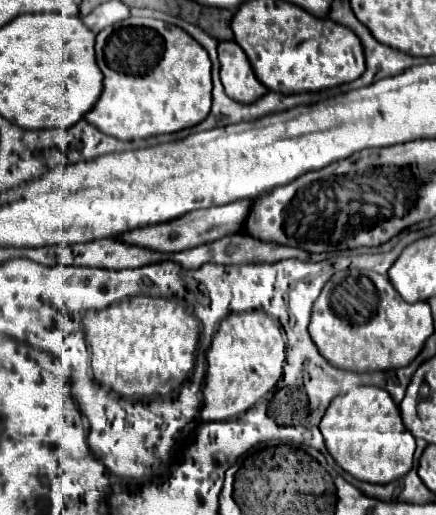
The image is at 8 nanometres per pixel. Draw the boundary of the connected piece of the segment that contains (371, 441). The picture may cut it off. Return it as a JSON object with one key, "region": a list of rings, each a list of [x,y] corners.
{"region":[[[354,387],[328,407],[320,431],[334,461],[350,475],[368,483],[392,483],[412,469],[416,439],[404,429],[400,409],[380,387]]]}

